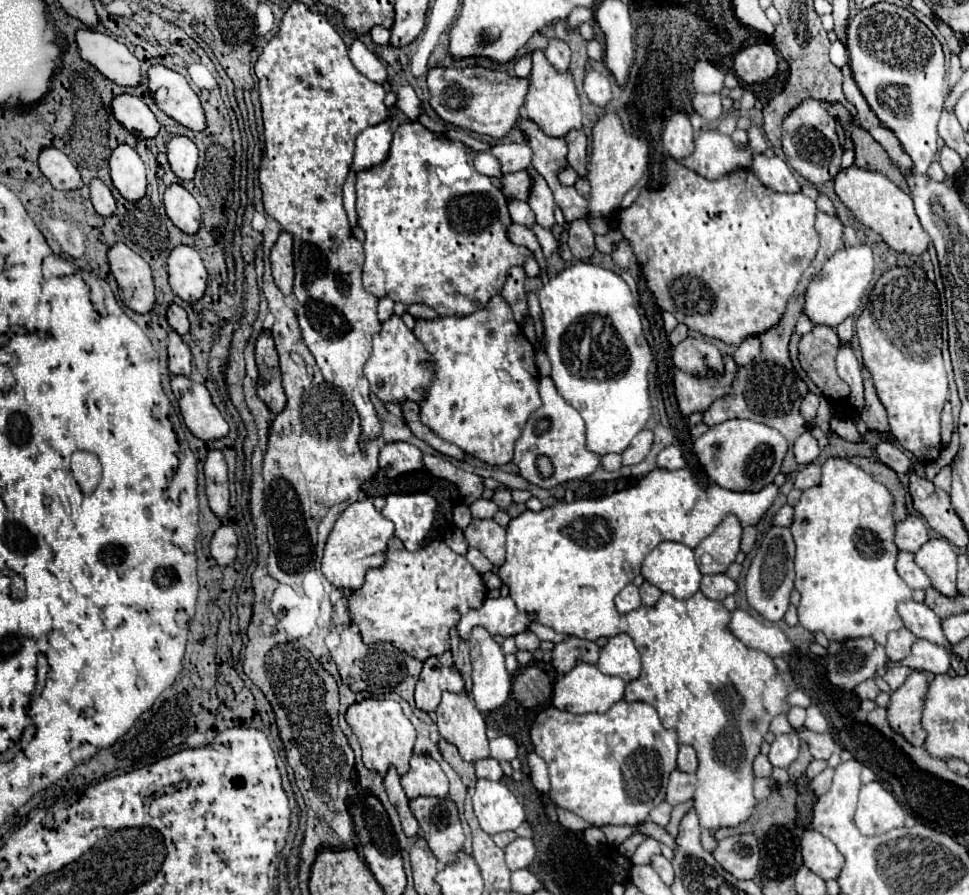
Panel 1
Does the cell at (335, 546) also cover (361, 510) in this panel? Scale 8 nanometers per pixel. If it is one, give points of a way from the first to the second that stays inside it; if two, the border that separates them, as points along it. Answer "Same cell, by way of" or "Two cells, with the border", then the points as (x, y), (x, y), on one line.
Same cell, by way of (352, 532)

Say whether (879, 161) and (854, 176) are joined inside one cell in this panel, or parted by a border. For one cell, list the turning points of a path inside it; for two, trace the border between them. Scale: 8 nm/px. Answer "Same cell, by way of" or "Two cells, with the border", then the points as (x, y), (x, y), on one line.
Two cells, with the border (855, 164), (861, 168), (868, 168), (872, 171), (880, 171), (880, 173), (887, 175), (902, 191), (910, 193)

